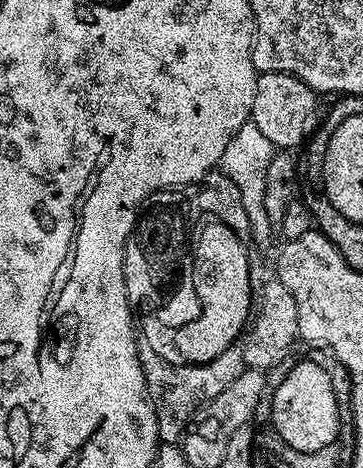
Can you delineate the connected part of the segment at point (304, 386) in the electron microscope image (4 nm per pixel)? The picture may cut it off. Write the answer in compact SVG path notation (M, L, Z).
M303 358L283 376L283 381L270 393L271 420L273 430L293 450L316 452L332 447L339 440L339 415L337 414L337 398L333 394L333 386L329 382L329 374L321 370L309 358Z

